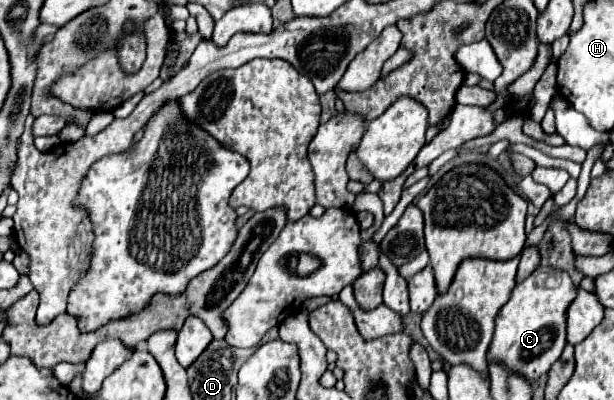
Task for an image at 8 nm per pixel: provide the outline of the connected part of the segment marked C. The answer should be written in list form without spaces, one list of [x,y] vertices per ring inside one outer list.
[[[538,267],[530,277],[514,287],[508,303],[498,311],[486,361],[506,365],[516,375],[524,375],[530,383],[548,373],[566,345],[566,307],[574,297],[576,287],[566,271],[556,267]]]

